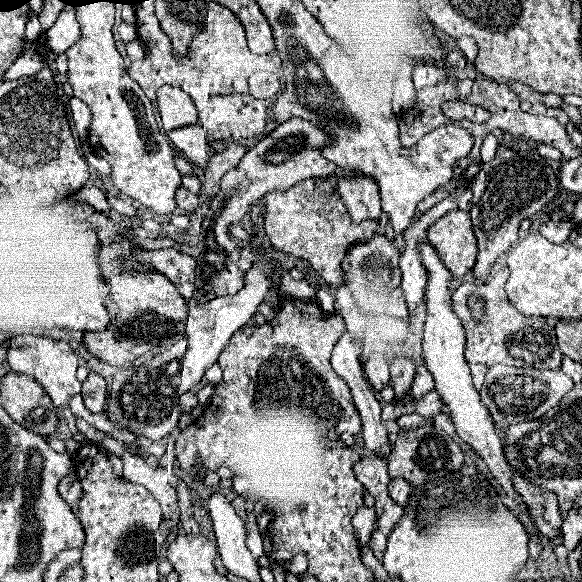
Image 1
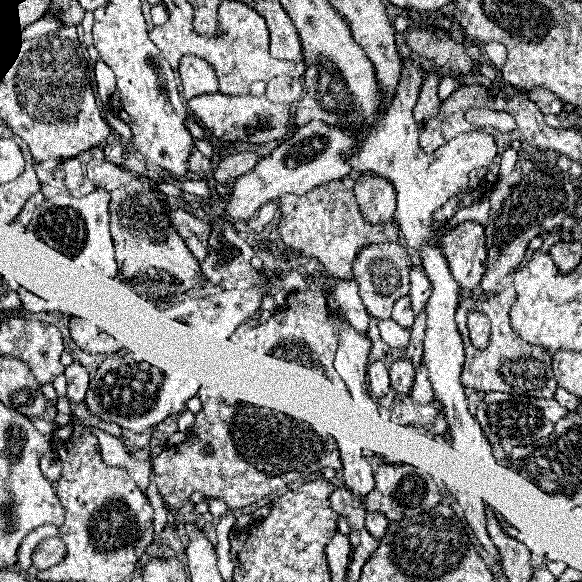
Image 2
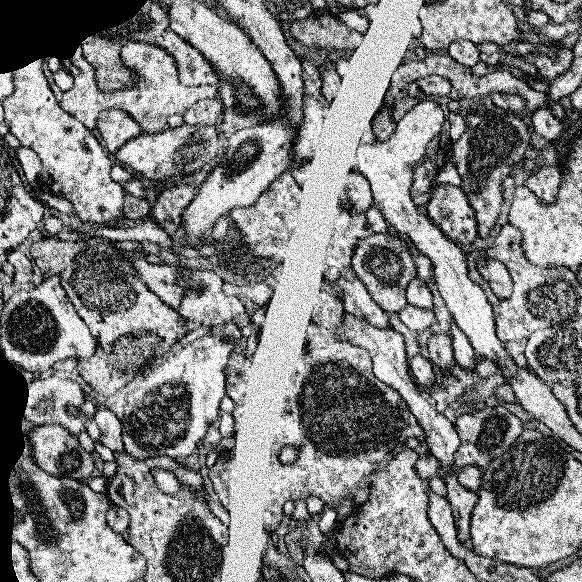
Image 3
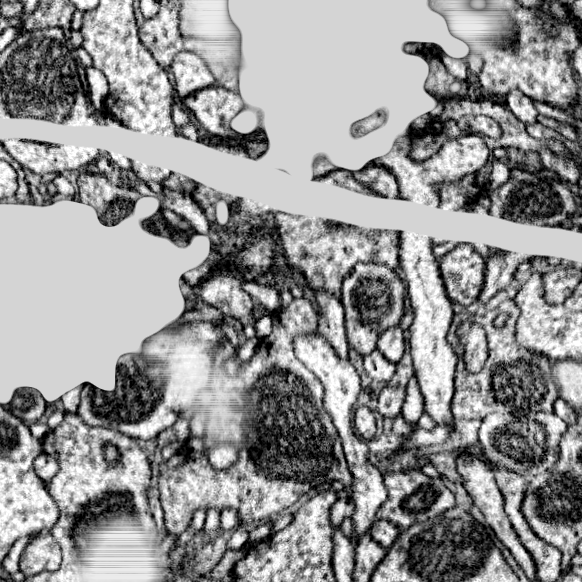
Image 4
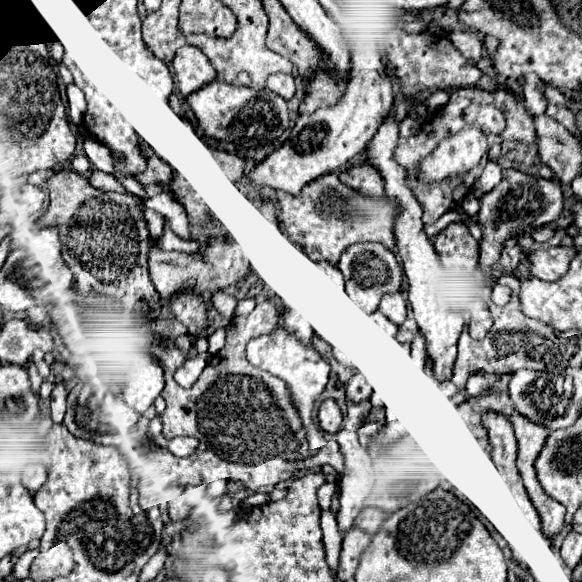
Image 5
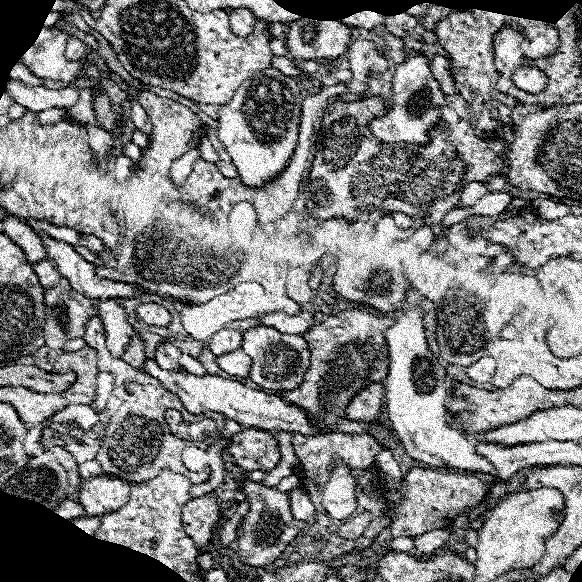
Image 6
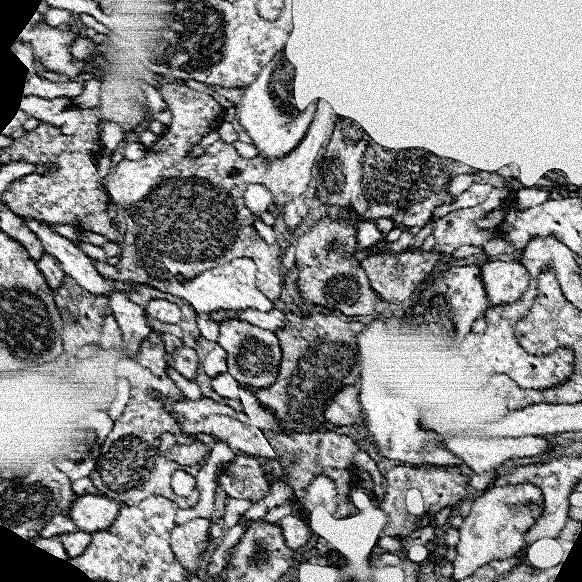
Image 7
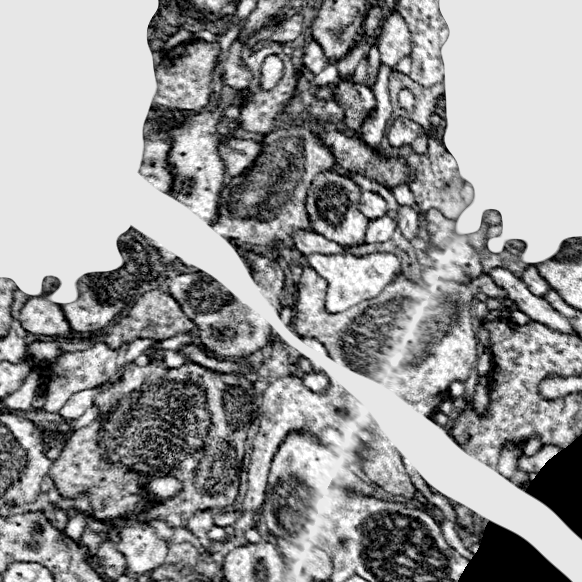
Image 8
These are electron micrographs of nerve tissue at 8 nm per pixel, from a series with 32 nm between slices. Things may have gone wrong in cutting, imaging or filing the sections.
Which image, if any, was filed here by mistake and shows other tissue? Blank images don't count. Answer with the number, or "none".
none

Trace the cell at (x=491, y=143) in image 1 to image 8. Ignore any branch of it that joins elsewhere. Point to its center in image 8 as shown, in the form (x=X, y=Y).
(x=314, y=55)

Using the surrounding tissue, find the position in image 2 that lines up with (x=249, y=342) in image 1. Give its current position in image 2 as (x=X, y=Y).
(x=255, y=334)

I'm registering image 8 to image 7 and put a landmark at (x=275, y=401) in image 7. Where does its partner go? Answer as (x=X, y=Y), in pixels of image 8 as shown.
(x=313, y=159)

